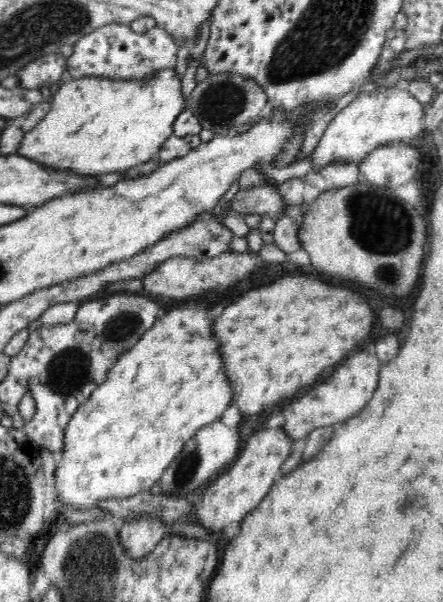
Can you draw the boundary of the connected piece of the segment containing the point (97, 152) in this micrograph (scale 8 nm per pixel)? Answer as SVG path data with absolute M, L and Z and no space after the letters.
M172 67L172 69L160 69L160 71L152 73L150 77L134 79L134 81L118 81L117 79L90 76L74 79L67 83L61 83L57 92L50 97L50 102L50 111L46 113L44 119L40 120L32 130L27 131L24 134L16 154L21 155L26 159L35 160L36 163L41 163L41 165L49 167L50 169L57 169L57 171L71 171L71 173L75 173L78 177L94 177L94 175L100 177L100 175L106 175L106 173L131 170L134 166L149 162L150 159L156 157L162 144L173 134L171 127L174 121L176 121L176 117L189 106L188 99L182 95L181 78L177 76L174 67Z

